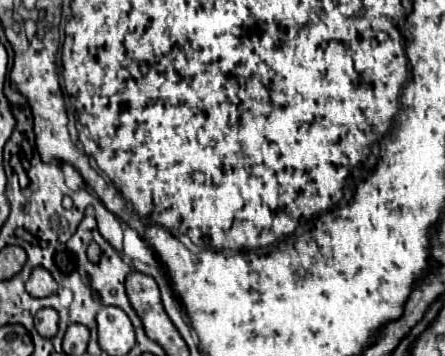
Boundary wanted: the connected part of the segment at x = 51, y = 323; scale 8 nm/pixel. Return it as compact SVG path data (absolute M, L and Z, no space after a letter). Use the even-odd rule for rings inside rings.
M41 308L35 314L35 328L43 338L53 338L57 334L59 314L55 308Z

